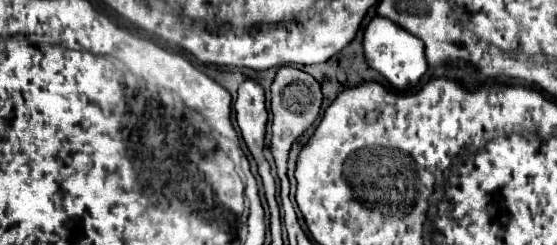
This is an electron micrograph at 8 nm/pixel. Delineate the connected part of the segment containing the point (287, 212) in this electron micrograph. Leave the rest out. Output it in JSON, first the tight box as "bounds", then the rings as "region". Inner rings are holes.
{"bounds":[272,67,322,227],"region":[[[280,67],[276,71],[274,83],[272,83],[272,155],[278,167],[278,177],[282,183],[280,189],[280,197],[282,197],[282,207],[284,207],[284,225],[288,227],[297,227],[298,218],[292,203],[290,203],[290,181],[288,181],[288,151],[292,147],[292,143],[314,123],[314,119],[320,113],[320,105],[322,105],[322,93],[320,93],[320,83],[308,75],[306,71],[298,69],[298,67]]]}

